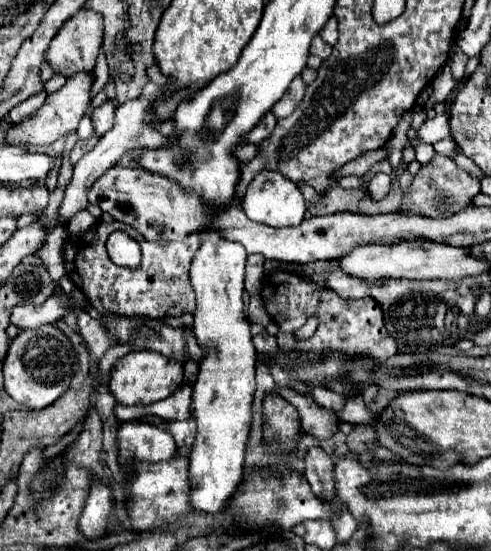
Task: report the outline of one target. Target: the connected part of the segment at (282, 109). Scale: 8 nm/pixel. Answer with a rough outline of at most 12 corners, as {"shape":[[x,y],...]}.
{"shape":[[300,77],[292,81],[284,97],[272,107],[276,119],[292,115],[304,89]]}

